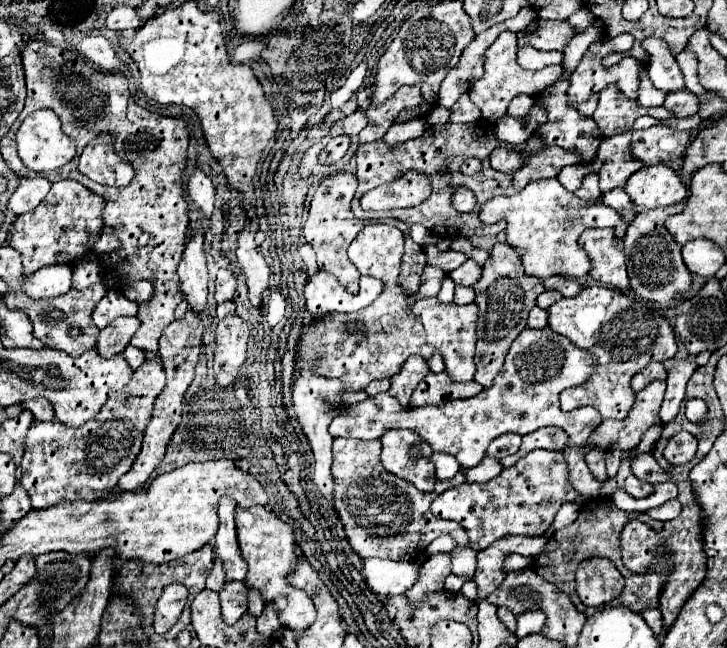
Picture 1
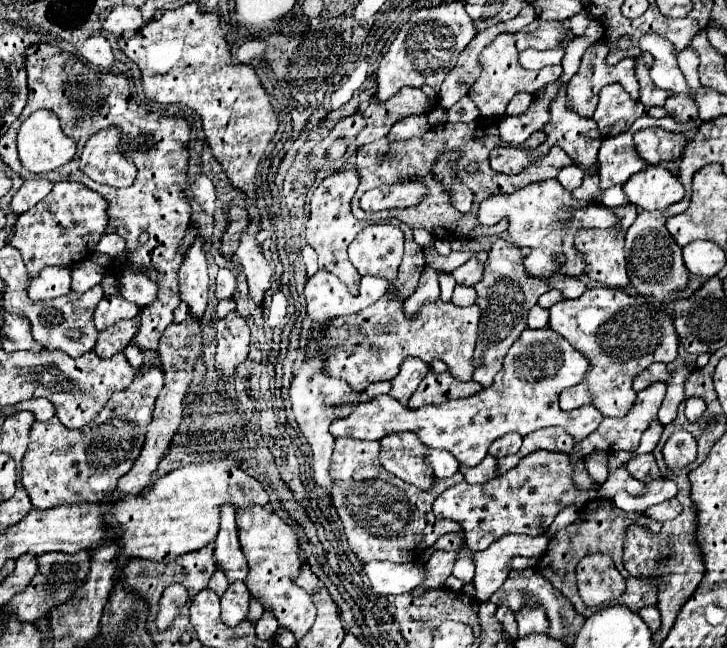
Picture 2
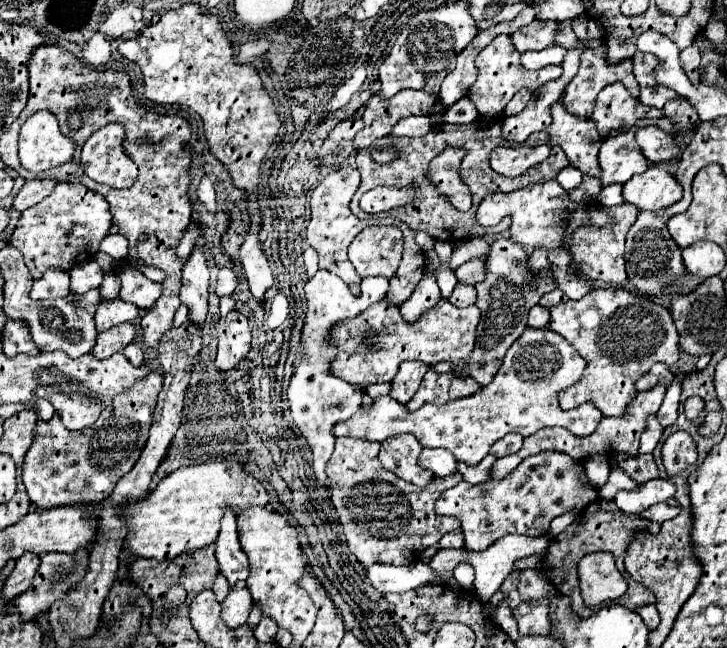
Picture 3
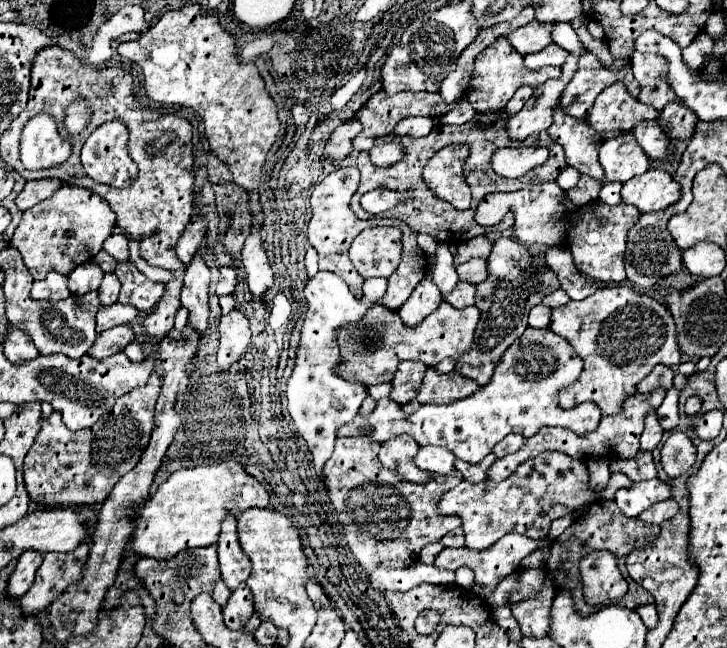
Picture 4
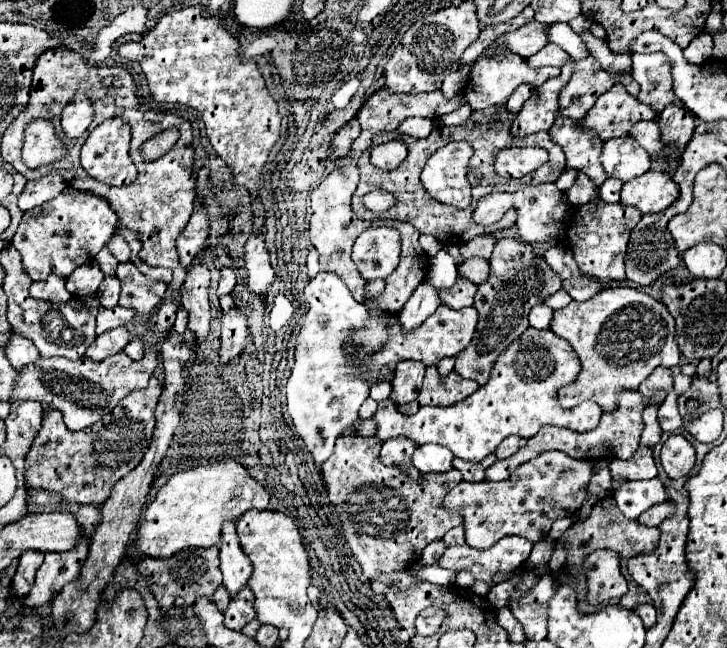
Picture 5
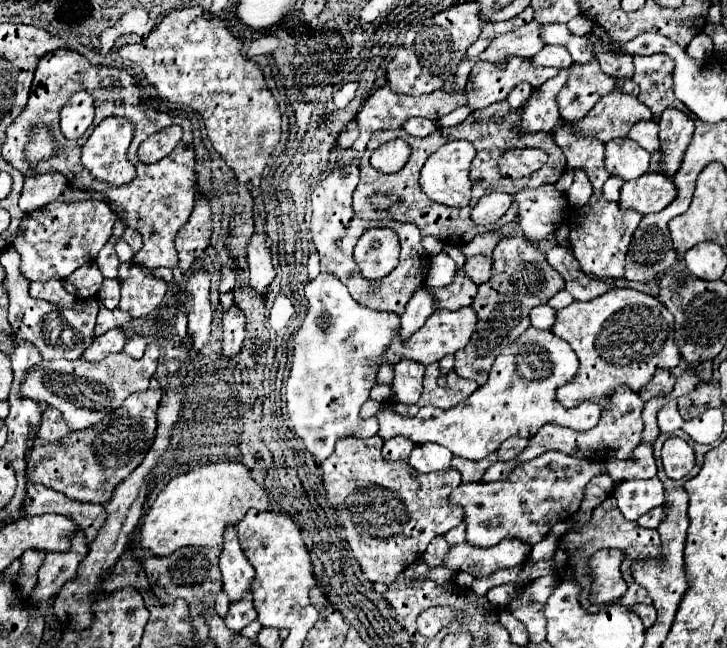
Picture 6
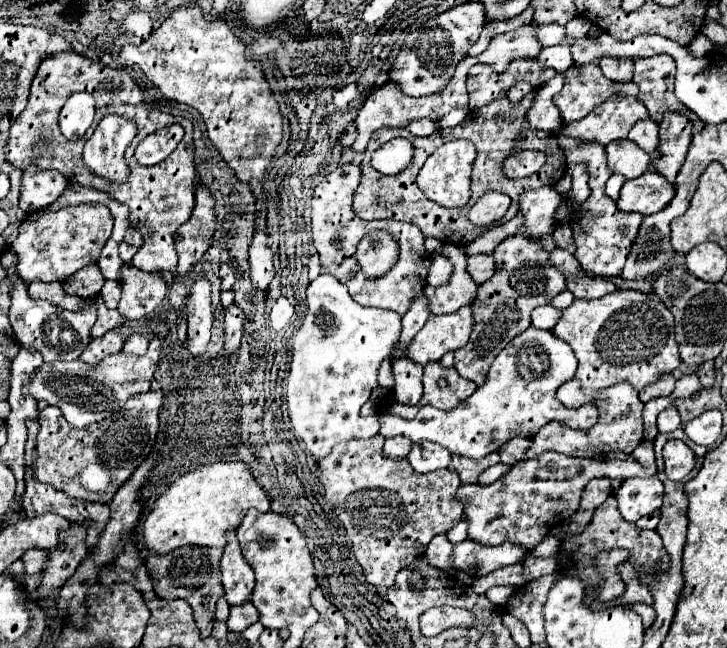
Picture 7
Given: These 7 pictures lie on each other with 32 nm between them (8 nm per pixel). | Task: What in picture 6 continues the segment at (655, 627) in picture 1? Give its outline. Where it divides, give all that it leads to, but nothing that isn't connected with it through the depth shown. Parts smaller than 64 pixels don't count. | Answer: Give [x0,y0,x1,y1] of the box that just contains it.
[632,604,656,628]

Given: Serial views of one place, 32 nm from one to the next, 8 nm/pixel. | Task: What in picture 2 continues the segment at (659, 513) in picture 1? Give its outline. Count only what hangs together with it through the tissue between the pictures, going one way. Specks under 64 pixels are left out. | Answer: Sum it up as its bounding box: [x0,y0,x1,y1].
[646,498,680,522]

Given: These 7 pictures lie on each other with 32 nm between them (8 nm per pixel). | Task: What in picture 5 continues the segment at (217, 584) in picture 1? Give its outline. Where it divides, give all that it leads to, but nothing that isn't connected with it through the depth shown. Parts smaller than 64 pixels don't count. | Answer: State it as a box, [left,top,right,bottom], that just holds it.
[212,584,230,612]

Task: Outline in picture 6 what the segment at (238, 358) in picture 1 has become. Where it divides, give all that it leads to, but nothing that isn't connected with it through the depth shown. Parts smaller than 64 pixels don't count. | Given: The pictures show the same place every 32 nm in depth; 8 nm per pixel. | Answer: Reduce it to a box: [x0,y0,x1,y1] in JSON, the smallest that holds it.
[222,306,246,358]

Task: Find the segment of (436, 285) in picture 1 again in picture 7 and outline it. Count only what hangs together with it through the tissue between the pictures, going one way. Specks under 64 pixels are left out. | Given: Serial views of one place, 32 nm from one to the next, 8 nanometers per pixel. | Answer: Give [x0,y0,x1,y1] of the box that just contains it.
[400,294,430,346]

